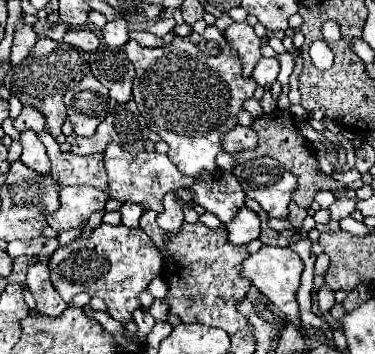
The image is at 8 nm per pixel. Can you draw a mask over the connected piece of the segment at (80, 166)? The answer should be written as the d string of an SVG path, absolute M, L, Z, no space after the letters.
M38 133L40 141L48 149L48 157L52 163L52 177L58 185L92 185L104 193L108 193L106 171L102 167L102 155L72 155L60 151L56 139L50 133Z

